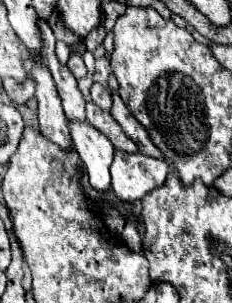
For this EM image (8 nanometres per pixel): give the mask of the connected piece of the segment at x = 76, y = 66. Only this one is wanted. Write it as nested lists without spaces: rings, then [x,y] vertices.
[[[71,53],[71,55],[69,55],[67,67],[71,69],[71,73],[73,73],[77,79],[81,79],[81,77],[85,77],[85,75],[87,75],[87,67],[85,67],[83,57],[81,57],[79,53]]]

